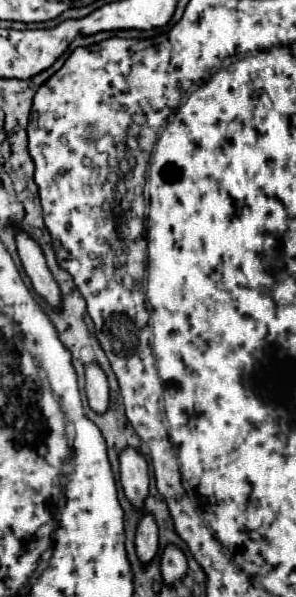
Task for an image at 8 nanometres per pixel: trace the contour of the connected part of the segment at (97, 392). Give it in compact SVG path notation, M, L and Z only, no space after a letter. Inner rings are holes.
M90 361L84 367L86 375L86 397L90 401L90 407L98 413L104 413L108 407L108 381L104 377L104 371L96 365L96 361Z

